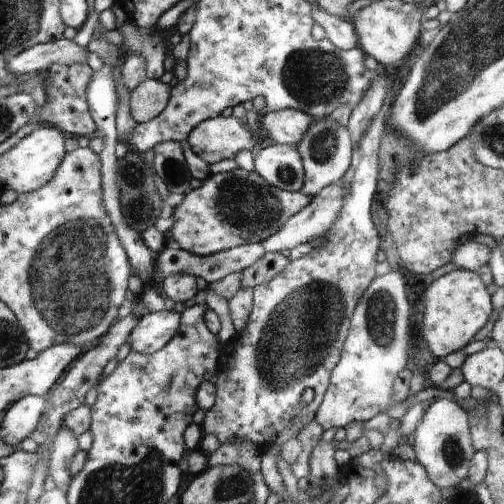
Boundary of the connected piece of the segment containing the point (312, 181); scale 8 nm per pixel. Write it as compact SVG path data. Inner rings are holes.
M330 118L315 120L304 133L297 148L305 170L304 184L300 191L306 196L314 197L325 186L342 179L350 166L353 147L352 137L347 127L341 127Z

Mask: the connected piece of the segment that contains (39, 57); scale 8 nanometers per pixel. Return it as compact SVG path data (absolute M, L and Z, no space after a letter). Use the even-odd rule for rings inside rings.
M64 38L56 42L50 41L31 46L30 49L6 61L8 70L18 78L26 73L46 71L55 64L67 67L84 64L86 52L87 48Z

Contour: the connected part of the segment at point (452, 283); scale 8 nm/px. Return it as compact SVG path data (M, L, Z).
M466 269L449 272L428 286L423 301L423 336L436 358L444 359L451 352L464 348L488 322L490 314L494 314L491 296L486 287L477 272Z

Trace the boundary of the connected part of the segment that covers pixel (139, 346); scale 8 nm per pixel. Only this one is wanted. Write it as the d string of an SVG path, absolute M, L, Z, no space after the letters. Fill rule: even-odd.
M167 310L148 313L128 336L128 344L137 353L155 353L168 344L179 329L181 315Z

